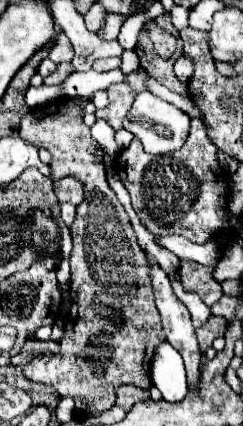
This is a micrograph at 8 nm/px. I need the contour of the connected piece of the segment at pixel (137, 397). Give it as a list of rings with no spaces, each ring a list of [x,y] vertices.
[[[121,386],[117,390],[117,406],[121,406],[123,410],[131,410],[133,404],[141,402],[141,400],[147,400],[149,398],[149,392],[143,390],[143,388],[137,388],[137,386]]]

